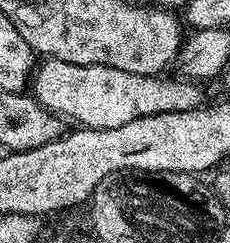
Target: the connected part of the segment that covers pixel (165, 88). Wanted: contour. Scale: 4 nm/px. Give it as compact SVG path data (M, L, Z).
M45 58L31 76L30 91L47 111L53 111L61 120L94 129L118 129L118 125L126 125L126 121L138 117L192 111L205 100L199 82L179 77L164 78L122 73L122 69L110 69L106 65L70 65L70 61Z

